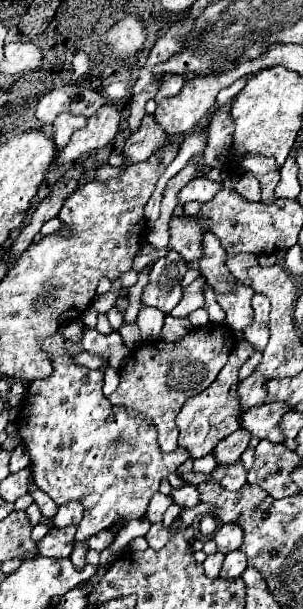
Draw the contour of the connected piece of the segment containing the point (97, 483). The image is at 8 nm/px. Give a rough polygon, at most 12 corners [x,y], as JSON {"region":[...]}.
{"region":[[61,333],[41,349],[19,433],[37,487],[85,517],[69,557],[115,521],[145,517],[189,459],[111,405]]}

